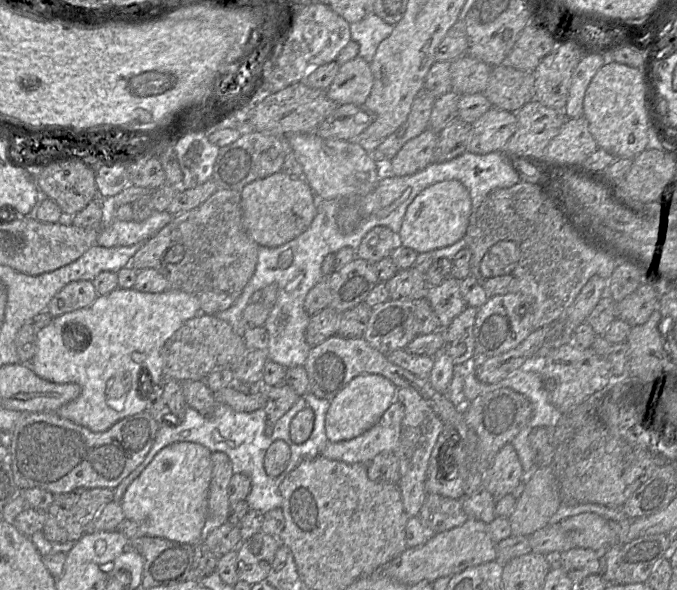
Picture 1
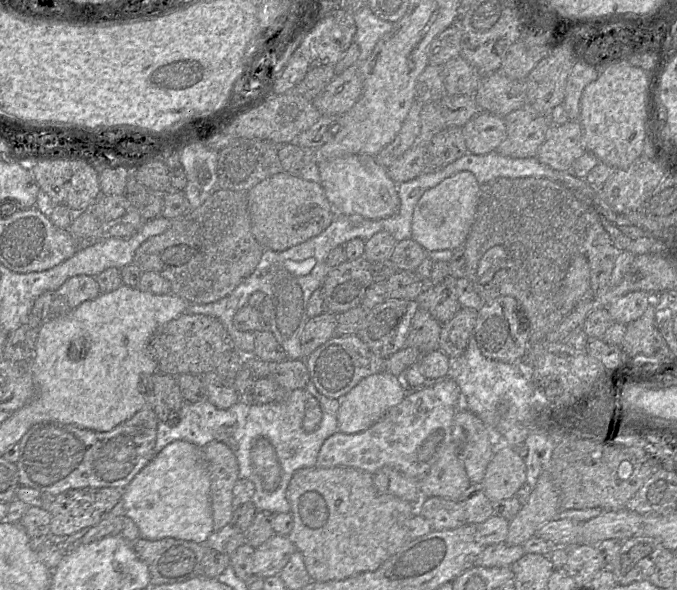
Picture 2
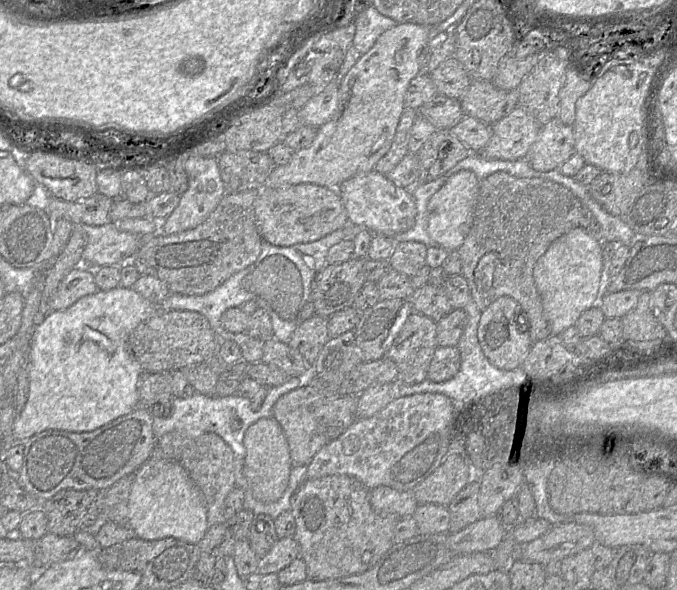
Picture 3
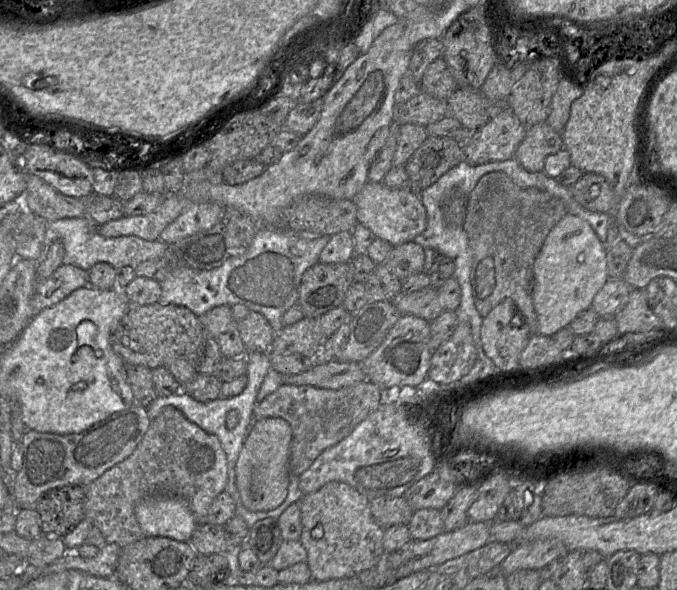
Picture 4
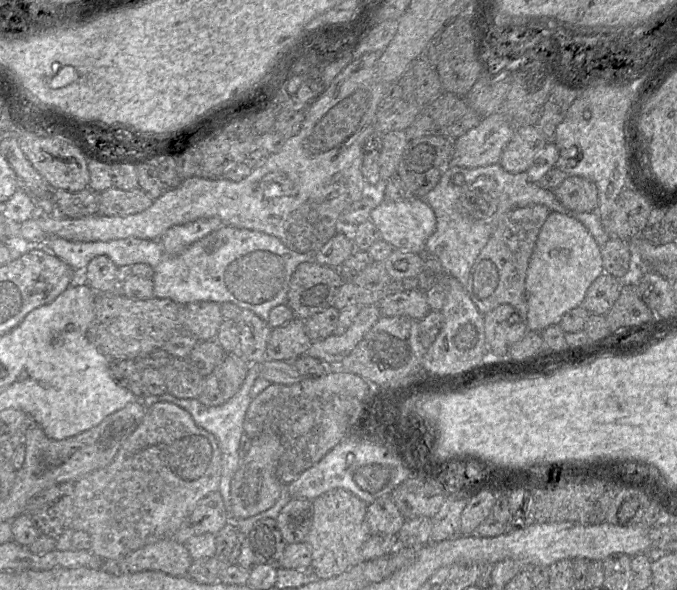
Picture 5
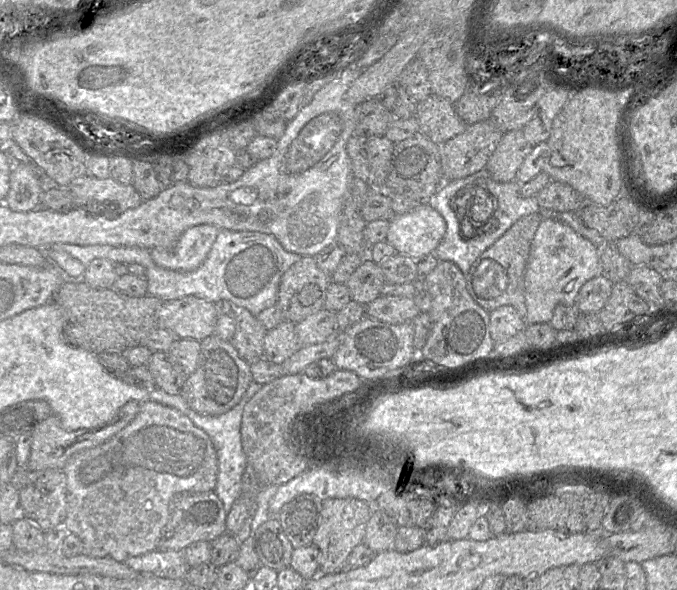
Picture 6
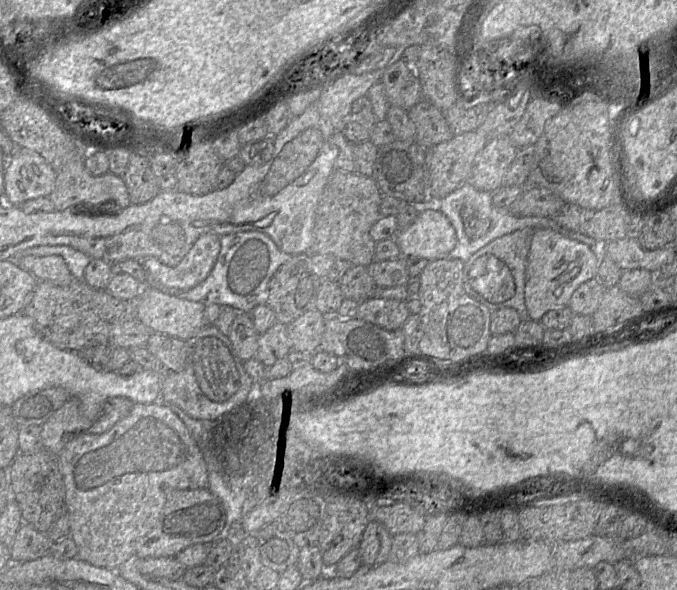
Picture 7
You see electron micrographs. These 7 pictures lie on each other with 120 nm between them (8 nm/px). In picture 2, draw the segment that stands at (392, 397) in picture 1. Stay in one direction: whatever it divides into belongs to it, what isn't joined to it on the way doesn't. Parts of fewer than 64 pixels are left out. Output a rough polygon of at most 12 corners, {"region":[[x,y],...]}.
{"region":[[386,372],[338,398],[338,431],[357,434],[398,405],[409,389]]}

